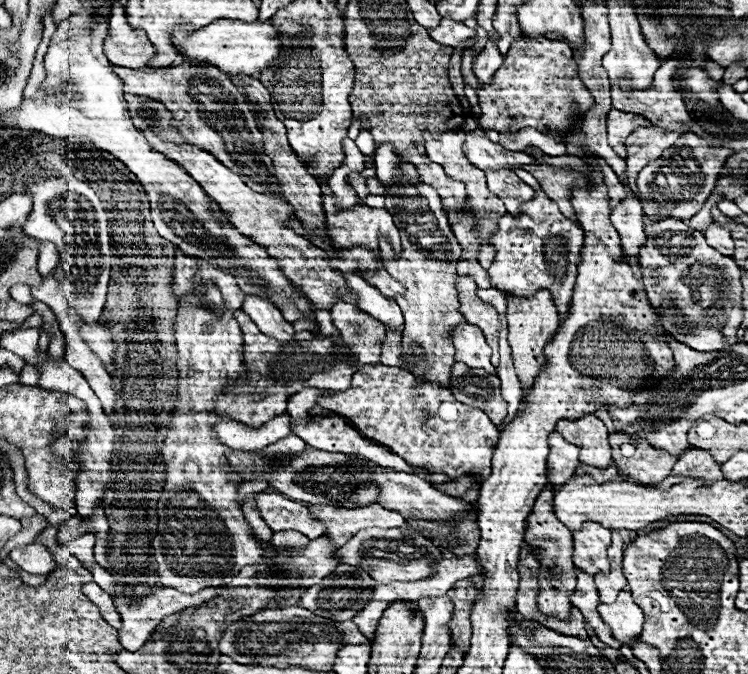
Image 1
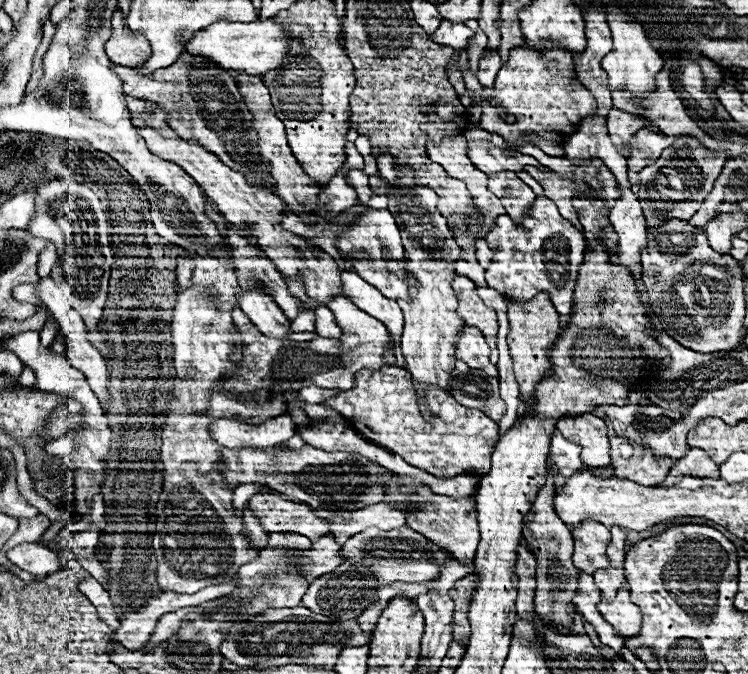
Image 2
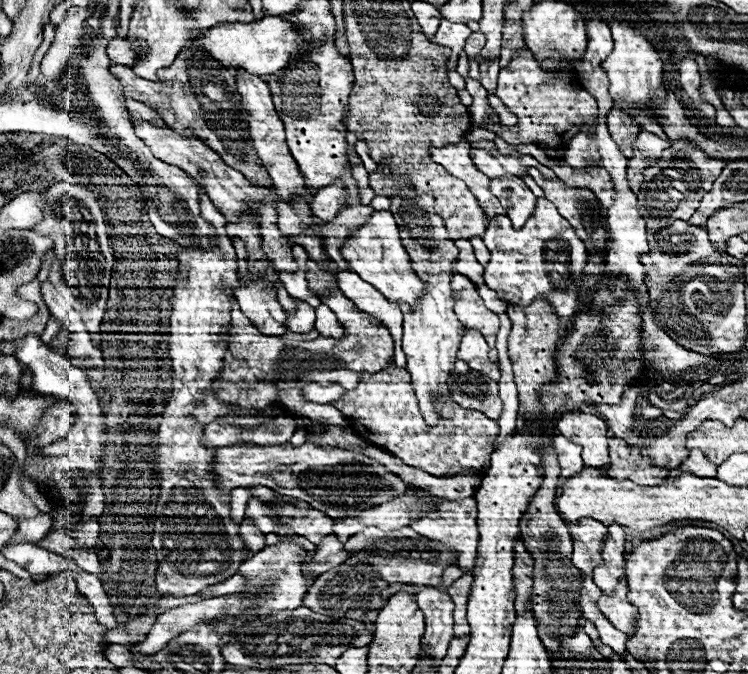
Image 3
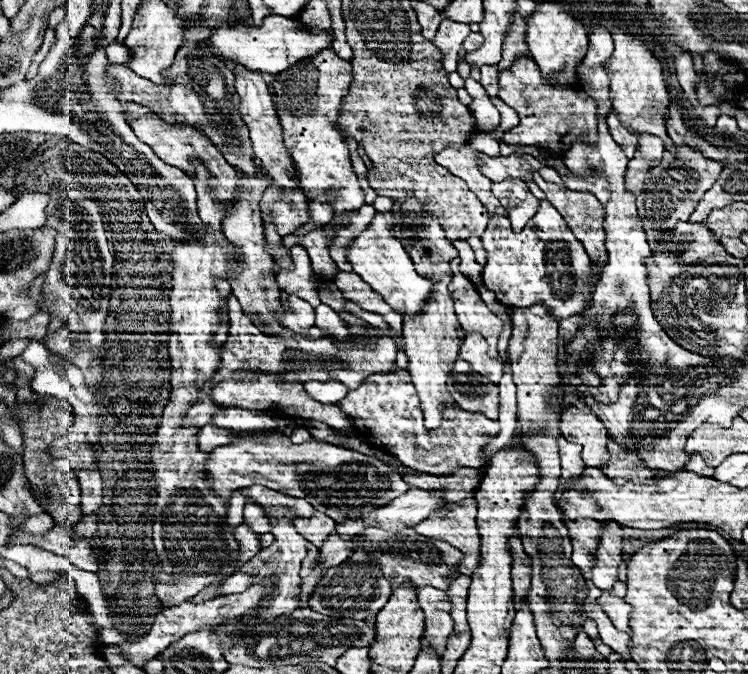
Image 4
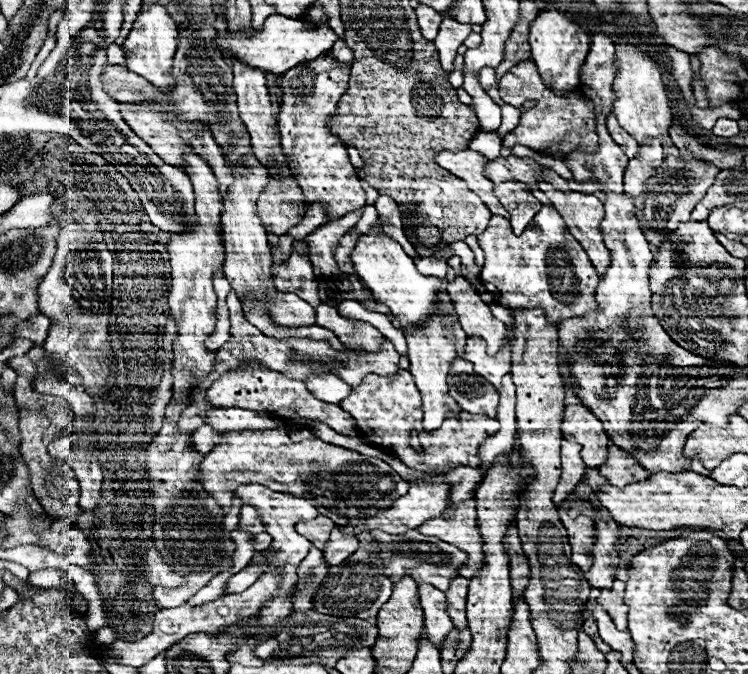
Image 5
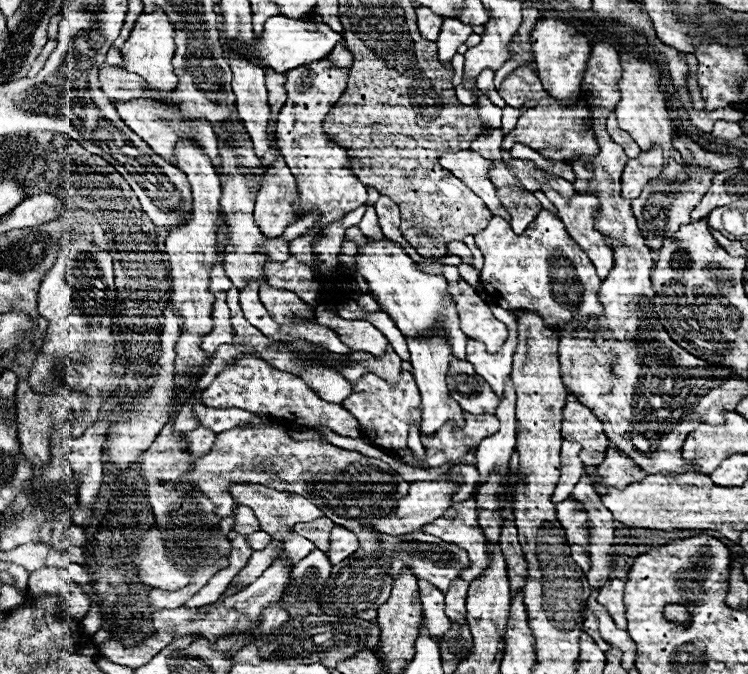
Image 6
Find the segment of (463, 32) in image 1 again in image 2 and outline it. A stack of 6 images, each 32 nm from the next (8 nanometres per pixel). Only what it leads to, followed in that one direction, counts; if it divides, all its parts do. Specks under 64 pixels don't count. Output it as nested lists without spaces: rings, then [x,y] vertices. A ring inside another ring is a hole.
[[[442,20],[440,28],[432,34],[432,40],[436,44],[442,44],[442,46],[450,46],[454,48],[454,54],[460,54],[466,44],[468,44],[468,38],[474,36],[474,30],[470,30],[466,24],[456,24],[456,22],[450,22],[450,20]]]

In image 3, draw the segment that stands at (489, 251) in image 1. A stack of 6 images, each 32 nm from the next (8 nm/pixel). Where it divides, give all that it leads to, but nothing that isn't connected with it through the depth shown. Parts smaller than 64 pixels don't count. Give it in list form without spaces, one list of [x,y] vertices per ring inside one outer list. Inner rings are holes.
[[[472,237],[470,241],[477,261],[485,267],[490,260],[489,250],[486,248],[483,240],[480,237]]]

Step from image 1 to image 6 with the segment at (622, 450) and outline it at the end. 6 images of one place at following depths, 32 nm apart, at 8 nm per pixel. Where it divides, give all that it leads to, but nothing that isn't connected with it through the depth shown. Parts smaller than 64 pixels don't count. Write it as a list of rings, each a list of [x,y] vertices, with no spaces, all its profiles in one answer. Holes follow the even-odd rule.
[[[608,448],[602,464],[596,466],[598,486],[614,486],[626,488],[626,484],[634,484],[634,480],[644,480],[644,472],[634,464],[634,460],[626,458],[626,454],[616,448]]]

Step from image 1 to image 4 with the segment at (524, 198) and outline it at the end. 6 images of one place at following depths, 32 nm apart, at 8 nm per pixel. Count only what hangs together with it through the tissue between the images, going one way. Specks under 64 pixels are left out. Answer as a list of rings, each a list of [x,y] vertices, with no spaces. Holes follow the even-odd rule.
[[[510,178],[506,182],[494,182],[492,192],[502,202],[506,212],[510,214],[514,232],[520,232],[524,224],[528,224],[530,216],[536,214],[538,204],[540,204],[540,200],[534,198],[532,192],[528,190],[526,182],[518,178]]]

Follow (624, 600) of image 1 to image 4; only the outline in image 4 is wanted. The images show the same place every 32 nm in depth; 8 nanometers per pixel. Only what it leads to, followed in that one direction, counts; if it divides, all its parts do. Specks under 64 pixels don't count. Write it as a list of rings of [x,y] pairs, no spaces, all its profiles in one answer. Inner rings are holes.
[[[616,582],[612,590],[604,590],[602,596],[598,598],[598,604],[602,604],[602,610],[610,616],[612,624],[622,630],[622,632],[630,632],[630,612],[632,608],[624,602],[624,594],[626,594],[626,584],[624,582]]]

